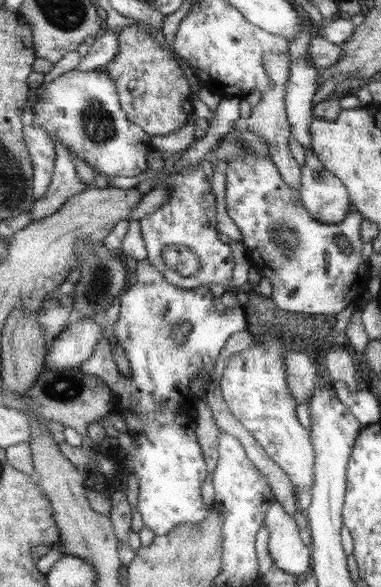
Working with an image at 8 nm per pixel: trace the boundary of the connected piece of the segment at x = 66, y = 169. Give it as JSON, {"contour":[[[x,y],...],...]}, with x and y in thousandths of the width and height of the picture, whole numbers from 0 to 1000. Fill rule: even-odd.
{"contour":[[[150,237],[150,278],[144,279],[142,308],[134,308],[131,320],[108,339],[92,341],[92,349],[79,356],[84,376],[113,370],[129,370],[144,363],[189,332],[202,332],[226,322],[228,317],[202,300],[197,290],[194,264],[184,254]]]}

